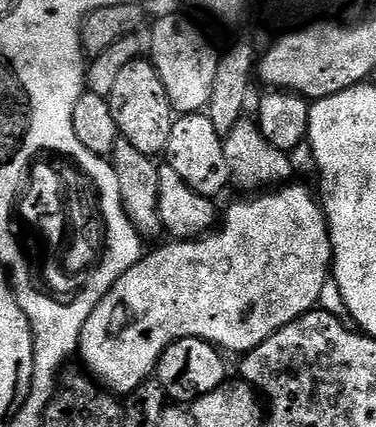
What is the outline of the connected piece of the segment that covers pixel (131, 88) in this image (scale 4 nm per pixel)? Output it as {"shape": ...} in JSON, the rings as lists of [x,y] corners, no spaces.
{"shape":[[[134,57],[119,73],[115,85],[107,97],[111,117],[115,119],[117,133],[127,140],[139,153],[150,157],[160,156],[171,137],[175,112],[157,70],[145,57]]]}

